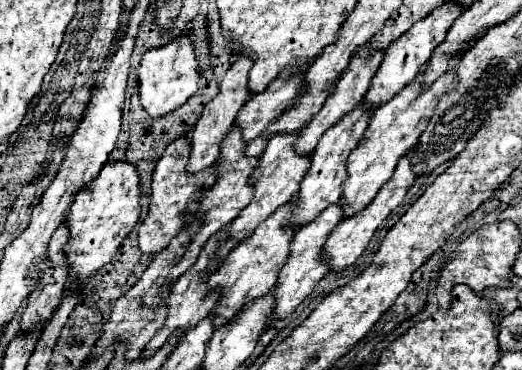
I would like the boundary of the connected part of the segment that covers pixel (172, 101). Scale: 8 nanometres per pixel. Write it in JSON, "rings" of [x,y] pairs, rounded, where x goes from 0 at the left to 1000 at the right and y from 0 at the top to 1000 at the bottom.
{"rings":[[[347,95],[320,116],[316,127],[289,132],[270,154],[266,186],[266,262],[274,295],[293,316],[316,316],[343,295],[351,278],[358,278],[362,262],[377,251],[377,219],[381,219],[381,192],[377,192],[377,159],[374,159],[374,127],[366,95]]]}

